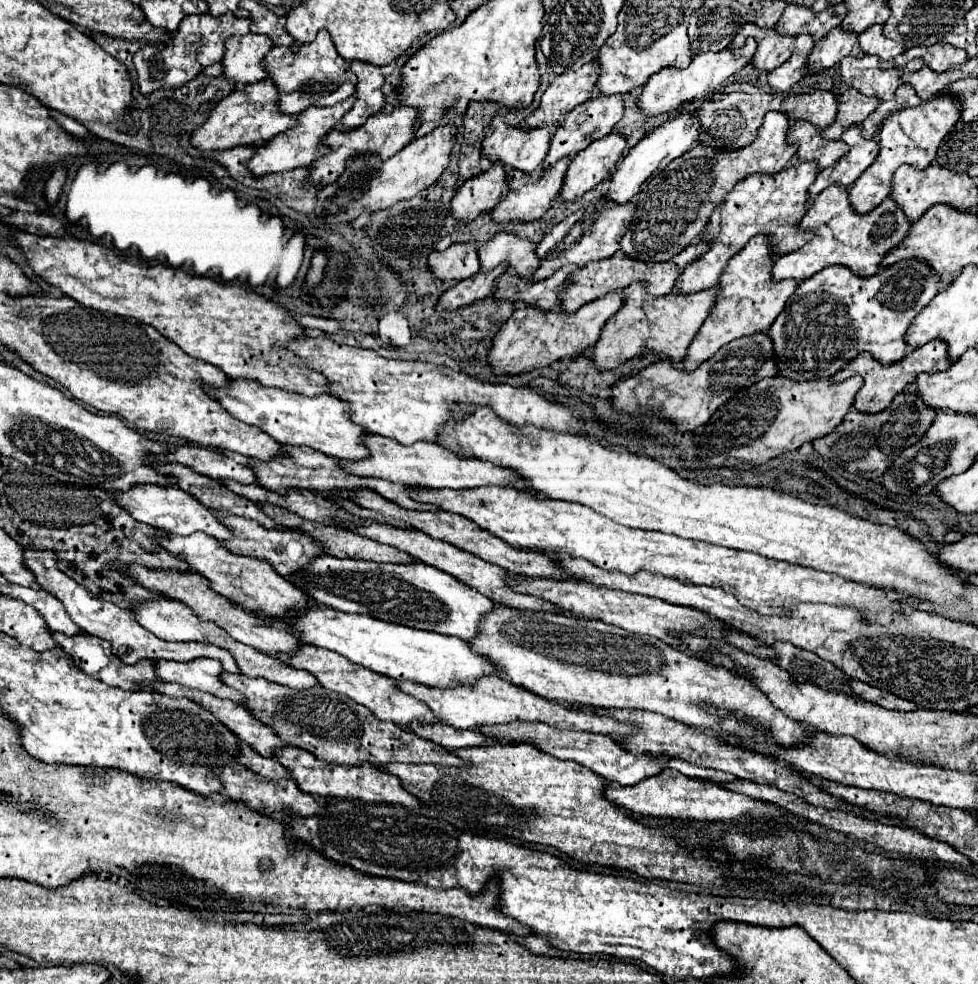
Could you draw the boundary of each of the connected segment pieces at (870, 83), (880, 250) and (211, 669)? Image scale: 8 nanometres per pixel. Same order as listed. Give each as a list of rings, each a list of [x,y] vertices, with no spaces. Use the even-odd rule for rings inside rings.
[[[863,56],[863,58],[843,58],[839,64],[839,72],[843,76],[843,82],[851,88],[861,90],[867,96],[877,96],[881,102],[891,100],[897,86],[901,84],[899,68],[883,70],[879,66],[879,58]]]
[[[829,186],[815,198],[813,206],[801,220],[801,226],[813,230],[815,238],[807,242],[801,250],[795,250],[793,254],[783,254],[775,260],[775,280],[795,278],[801,282],[833,264],[849,266],[857,276],[873,276],[881,270],[881,258],[885,258],[885,254],[893,250],[893,246],[899,246],[899,242],[909,236],[913,224],[905,218],[905,212],[889,196],[869,214],[857,214],[849,206],[849,190],[841,186]]]
[[[195,658],[189,662],[157,662],[157,676],[163,682],[175,682],[191,690],[203,690],[217,698],[227,698],[237,704],[245,702],[245,696],[221,682],[223,666],[211,658]]]

